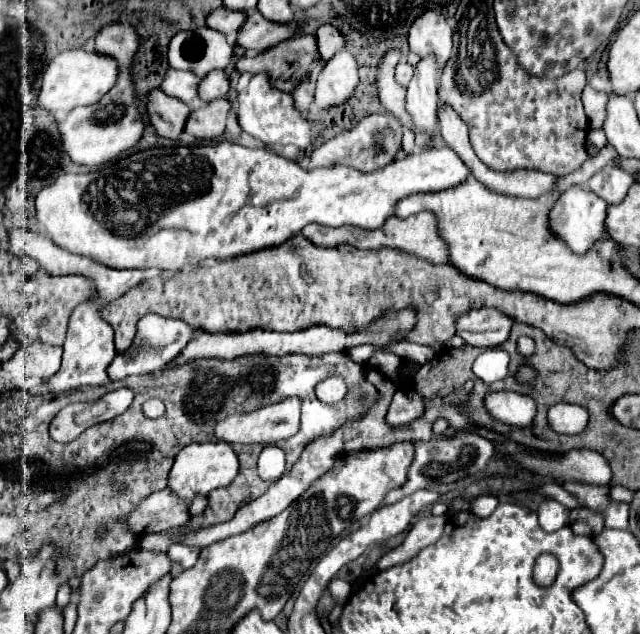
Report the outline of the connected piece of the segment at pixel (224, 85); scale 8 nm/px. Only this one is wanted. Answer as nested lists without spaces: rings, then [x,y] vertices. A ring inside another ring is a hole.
[[[215,69],[201,79],[197,93],[199,93],[199,99],[207,103],[207,101],[213,101],[217,97],[223,97],[227,93],[227,89],[229,89],[229,79],[227,79],[225,71]]]

